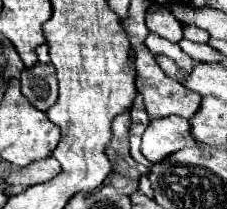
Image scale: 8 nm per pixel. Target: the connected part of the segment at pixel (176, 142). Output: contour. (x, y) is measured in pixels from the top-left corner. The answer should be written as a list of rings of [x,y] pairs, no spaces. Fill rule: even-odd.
[[[163,117],[163,119],[153,119],[151,125],[147,127],[141,151],[149,163],[159,163],[169,155],[195,145],[197,141],[191,135],[191,125],[187,119]]]

